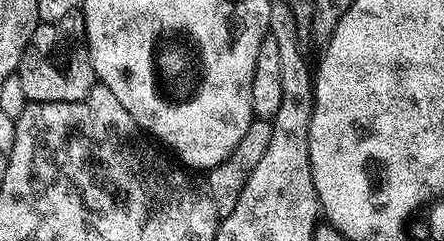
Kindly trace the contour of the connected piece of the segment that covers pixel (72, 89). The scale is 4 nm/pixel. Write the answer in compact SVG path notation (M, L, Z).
M39 22L32 33L30 43L22 54L22 60L16 72L16 83L22 90L23 100L32 103L67 103L68 101L80 101L90 92L90 88L96 82L94 66L90 60L89 50L81 49L70 59L66 67L66 75L50 60L50 54L54 51L54 42L58 39L59 28L52 23Z

